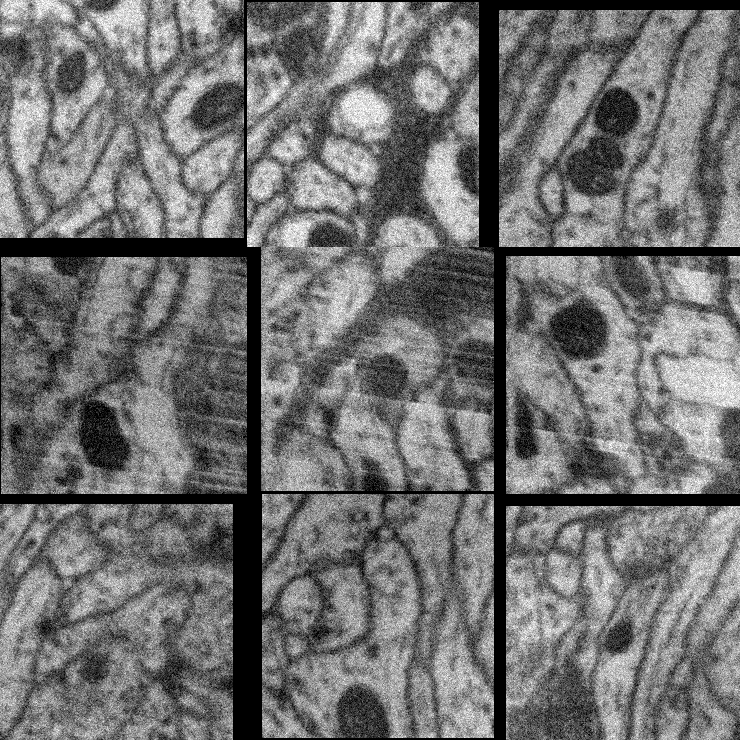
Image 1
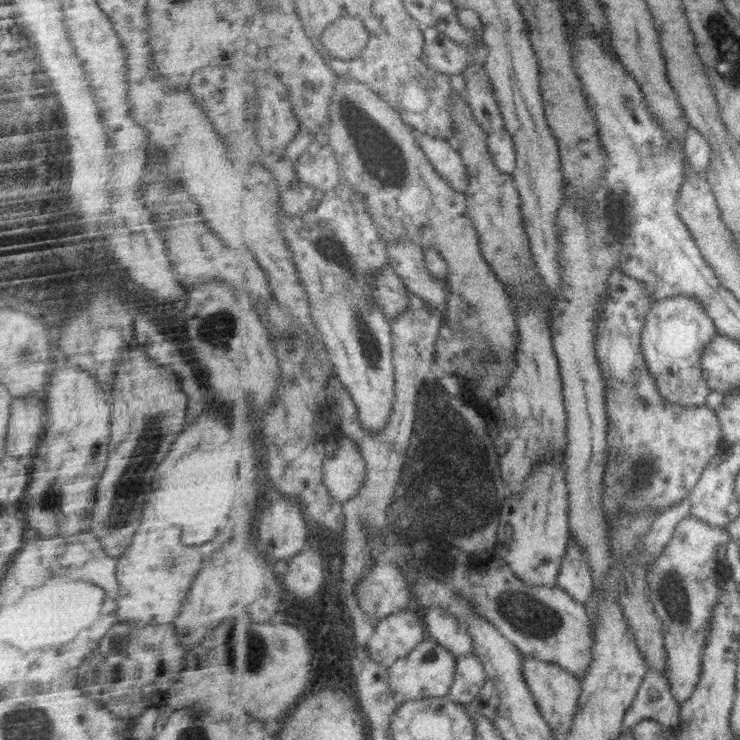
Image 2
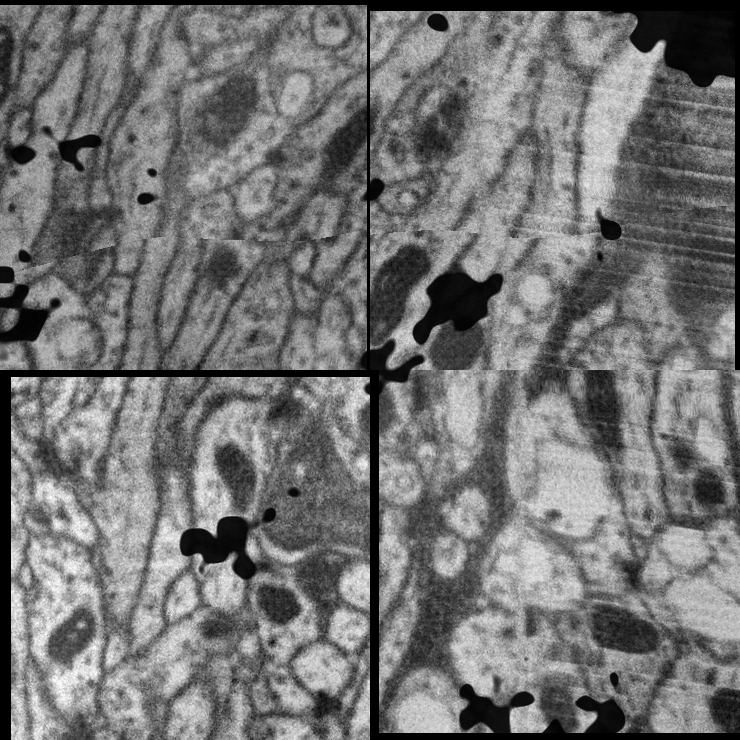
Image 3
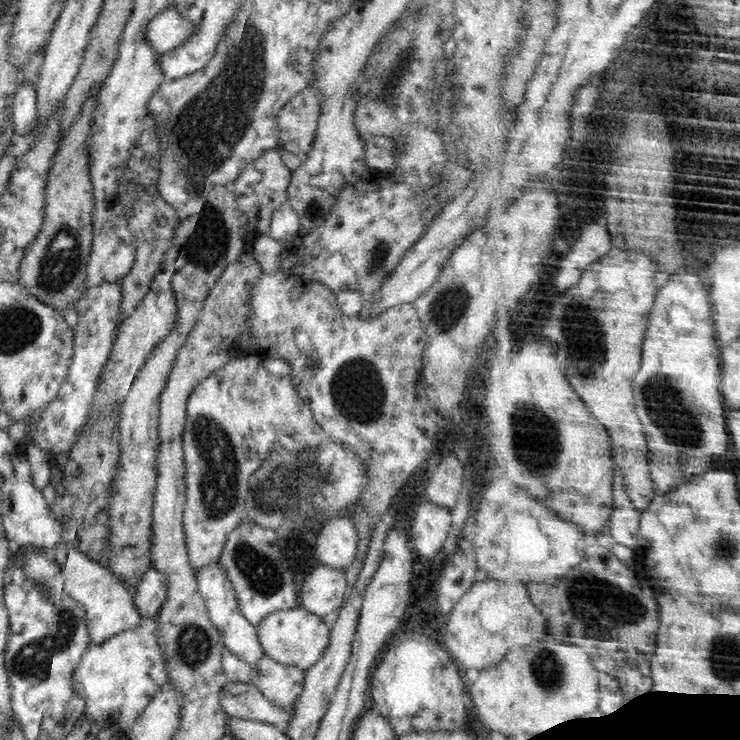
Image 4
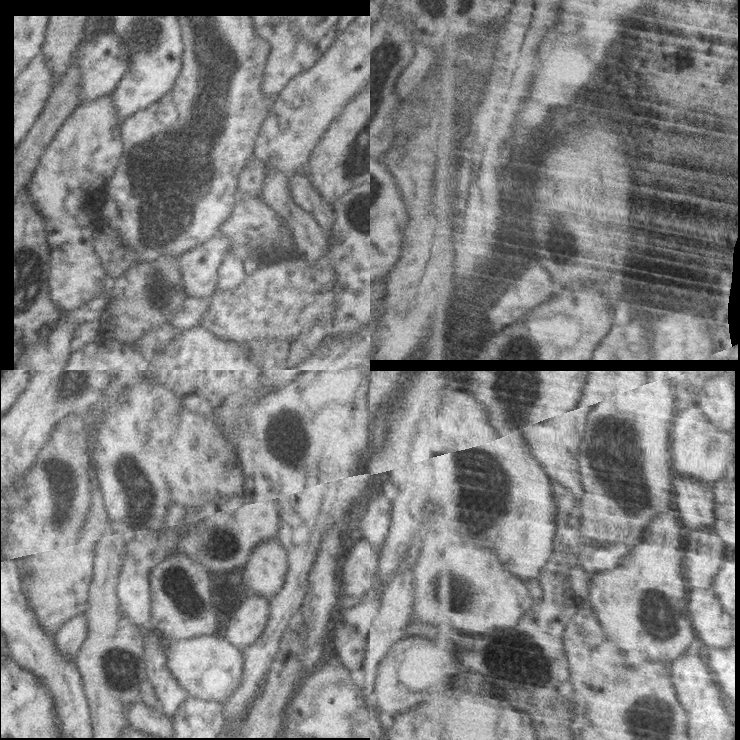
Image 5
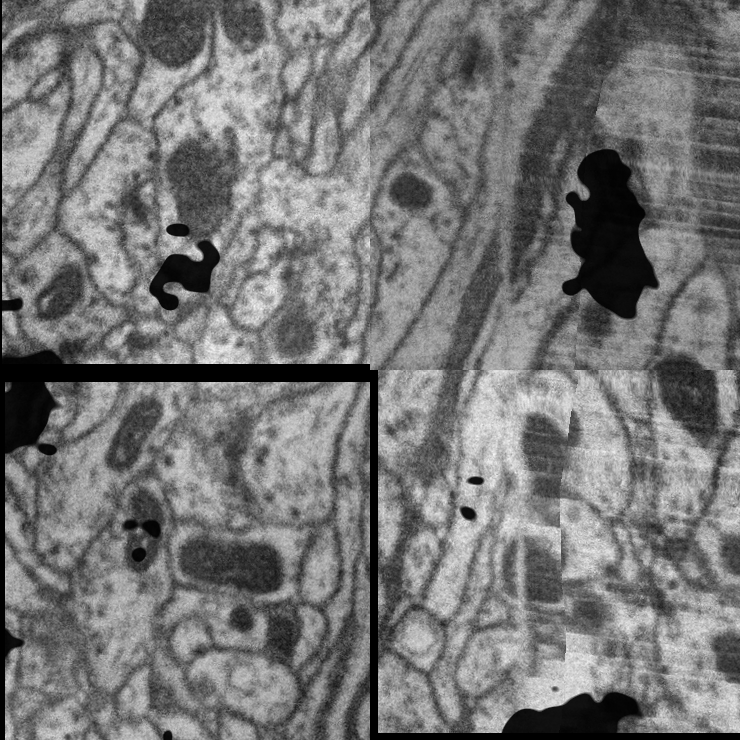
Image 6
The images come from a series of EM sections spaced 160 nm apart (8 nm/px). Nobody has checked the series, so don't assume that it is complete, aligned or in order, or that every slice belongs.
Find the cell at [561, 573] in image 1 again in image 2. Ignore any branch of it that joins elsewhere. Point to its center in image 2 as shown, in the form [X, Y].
[406, 259]

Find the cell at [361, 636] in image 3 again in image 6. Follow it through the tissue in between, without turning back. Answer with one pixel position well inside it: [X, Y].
[314, 627]

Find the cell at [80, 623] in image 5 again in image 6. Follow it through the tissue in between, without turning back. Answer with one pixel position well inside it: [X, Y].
[133, 700]

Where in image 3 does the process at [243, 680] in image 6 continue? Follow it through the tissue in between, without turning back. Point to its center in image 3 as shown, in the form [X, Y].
[321, 668]

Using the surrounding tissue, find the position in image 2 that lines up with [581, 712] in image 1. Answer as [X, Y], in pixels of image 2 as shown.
[417, 453]

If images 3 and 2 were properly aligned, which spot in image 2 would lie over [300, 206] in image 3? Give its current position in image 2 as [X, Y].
[422, 200]

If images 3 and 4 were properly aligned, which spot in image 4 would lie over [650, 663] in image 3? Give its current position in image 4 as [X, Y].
[644, 635]

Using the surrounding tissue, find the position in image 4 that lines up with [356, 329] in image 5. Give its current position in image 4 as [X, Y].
[402, 259]

